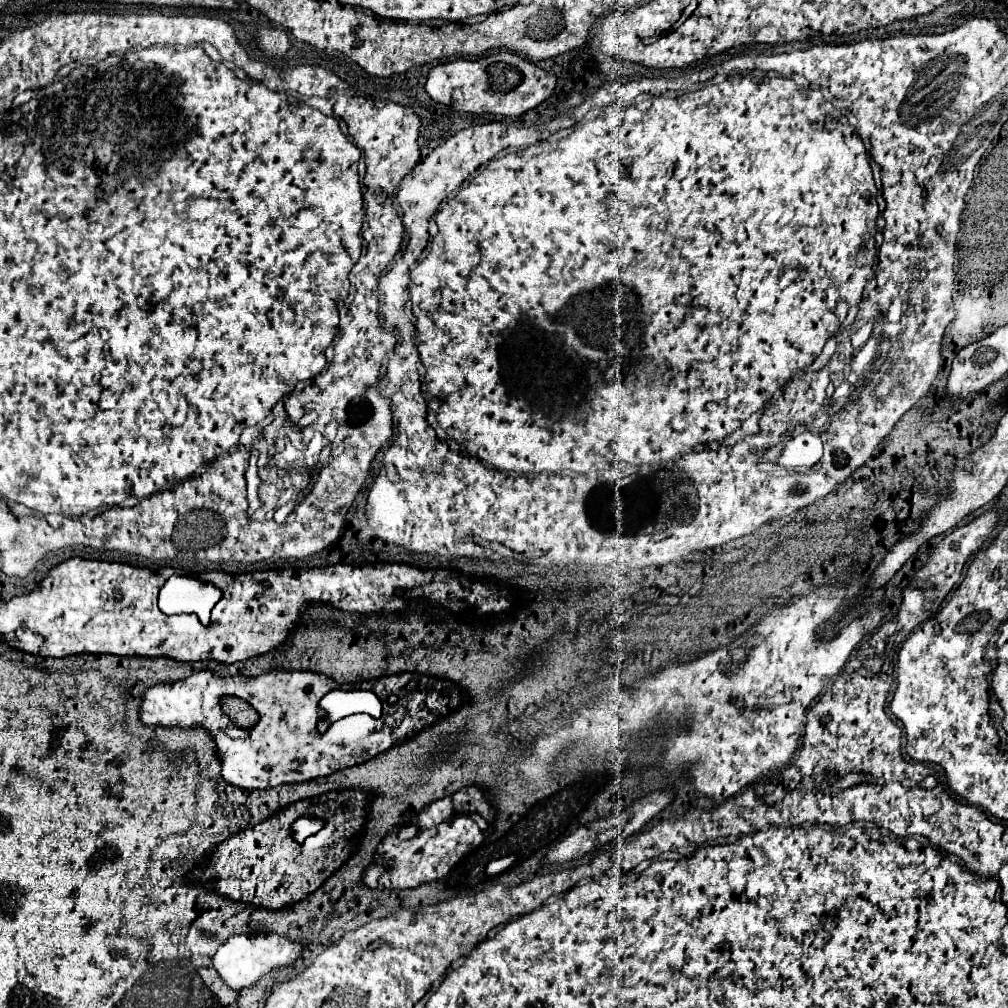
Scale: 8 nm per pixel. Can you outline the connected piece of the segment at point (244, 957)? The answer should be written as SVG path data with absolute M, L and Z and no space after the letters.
M240 933L240 935L230 935L220 945L220 949L212 957L212 961L214 961L214 969L226 981L226 985L230 985L238 993L238 991L254 985L254 981L258 981L268 971L292 965L300 957L300 953L302 953L300 943L292 942L292 939L288 939L284 935L278 935L278 933L270 933L270 935Z

